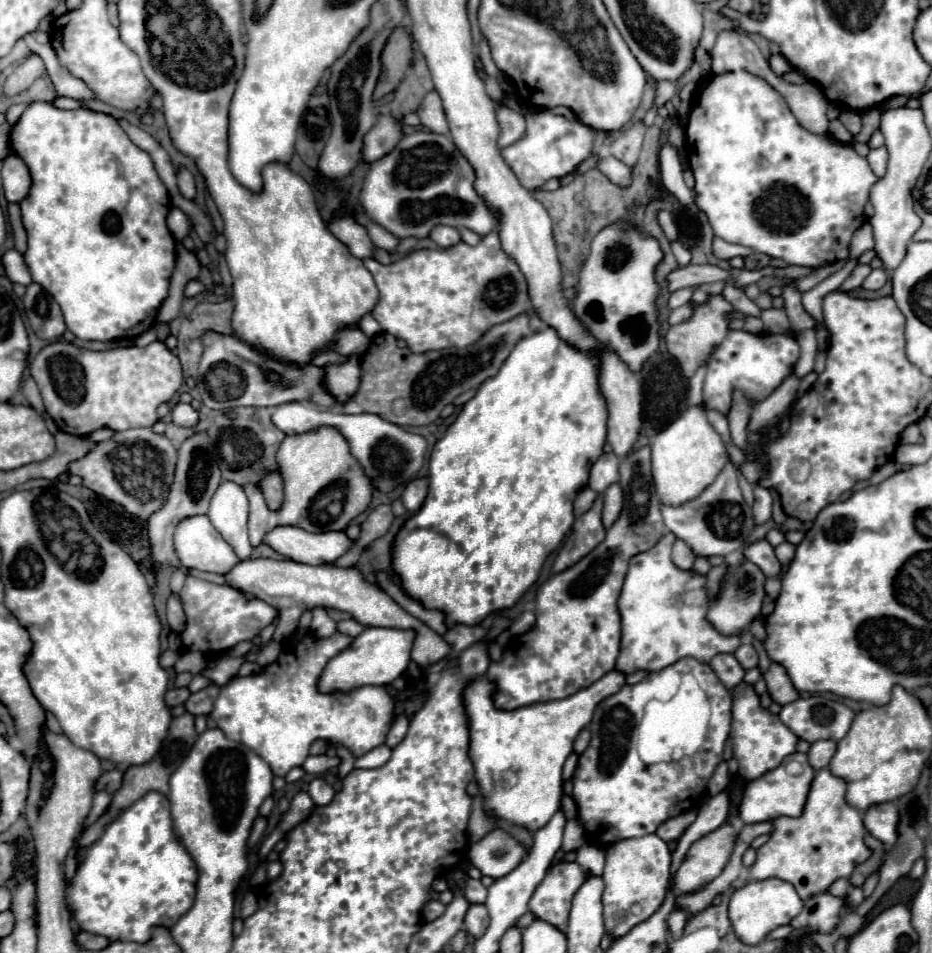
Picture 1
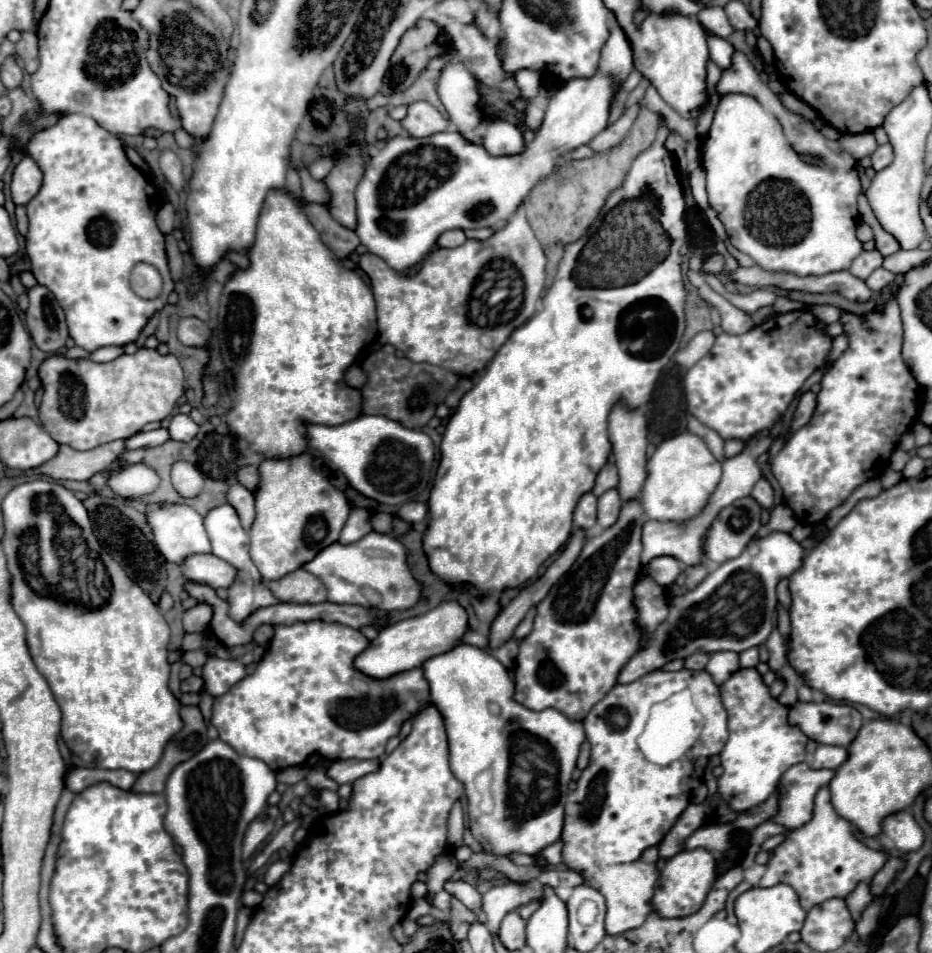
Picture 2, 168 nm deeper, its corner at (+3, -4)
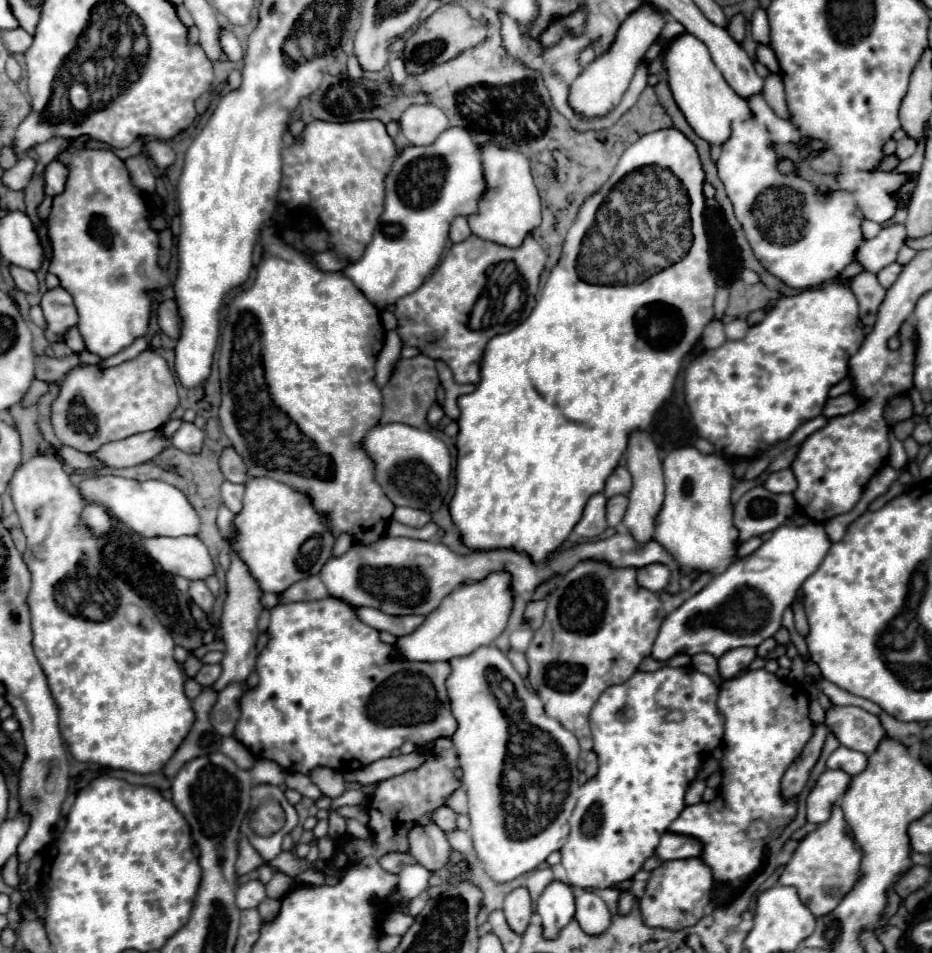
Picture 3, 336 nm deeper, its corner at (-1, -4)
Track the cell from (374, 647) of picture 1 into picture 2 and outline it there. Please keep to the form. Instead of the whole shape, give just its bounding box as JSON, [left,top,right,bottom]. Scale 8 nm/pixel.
[354,601,468,679]

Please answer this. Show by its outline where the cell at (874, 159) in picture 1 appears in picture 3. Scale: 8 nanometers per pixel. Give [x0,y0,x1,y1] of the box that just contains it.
[896,137,916,161]

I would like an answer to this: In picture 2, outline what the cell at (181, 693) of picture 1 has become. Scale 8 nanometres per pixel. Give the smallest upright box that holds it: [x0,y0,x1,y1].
[182,675,204,693]

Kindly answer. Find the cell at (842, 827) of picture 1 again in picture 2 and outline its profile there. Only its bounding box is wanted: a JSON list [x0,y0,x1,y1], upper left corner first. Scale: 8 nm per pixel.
[760,787,888,911]

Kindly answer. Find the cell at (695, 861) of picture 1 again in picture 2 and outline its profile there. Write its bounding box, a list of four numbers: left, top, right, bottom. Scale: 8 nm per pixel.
[652,849,716,919]

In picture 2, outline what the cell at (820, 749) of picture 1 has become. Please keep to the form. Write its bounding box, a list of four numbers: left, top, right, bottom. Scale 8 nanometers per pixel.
[812,745,848,769]

